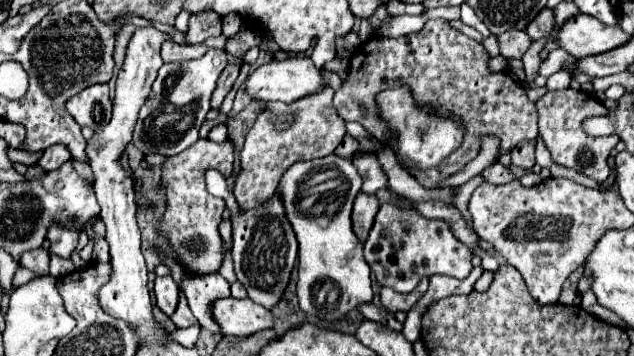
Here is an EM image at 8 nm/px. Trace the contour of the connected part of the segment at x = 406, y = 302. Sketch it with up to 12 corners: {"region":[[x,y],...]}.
{"region":[[428,278],[416,290],[398,294],[382,288],[382,306],[388,312],[408,312],[428,290]]}

